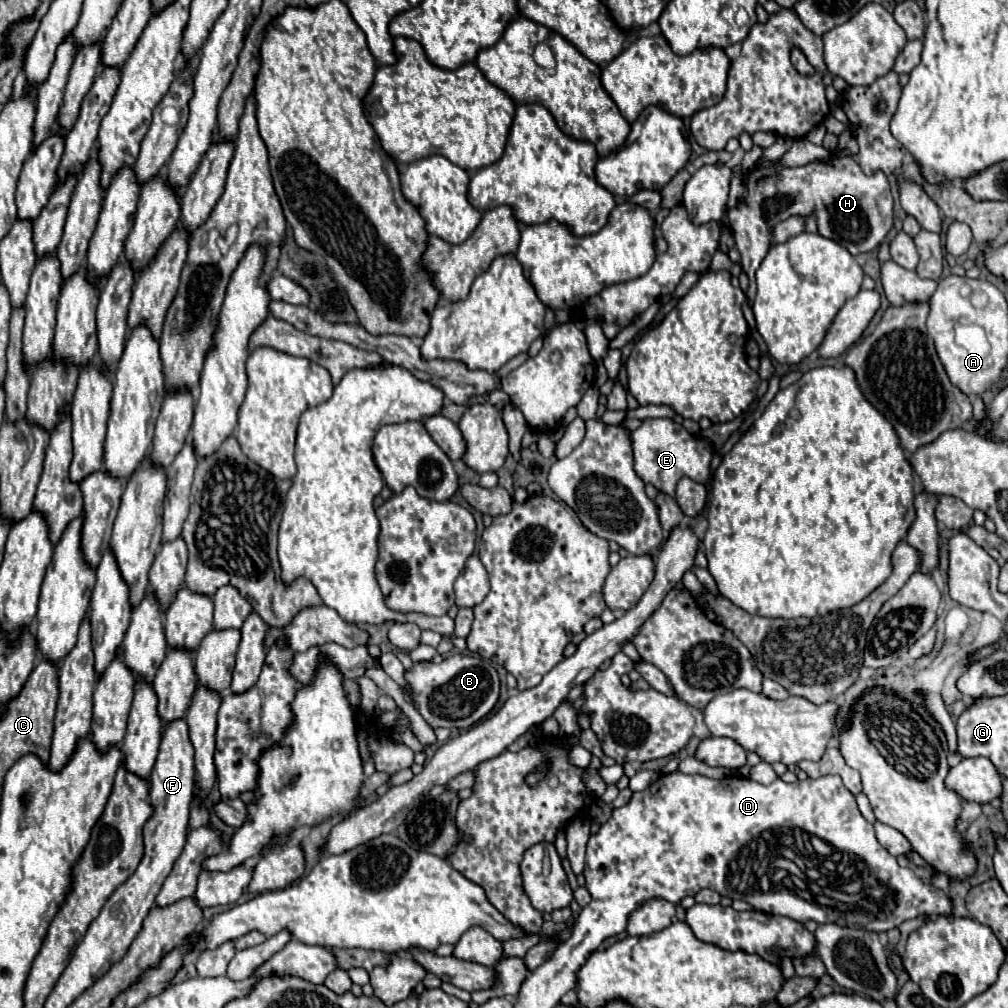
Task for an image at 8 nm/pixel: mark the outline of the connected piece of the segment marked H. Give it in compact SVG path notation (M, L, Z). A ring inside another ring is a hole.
M833 156L831 160L817 160L801 168L783 168L779 164L771 168L755 168L745 176L745 186L747 186L747 196L737 204L737 208L729 210L727 220L729 228L735 238L735 246L741 252L741 268L749 276L749 288L747 288L747 298L755 298L755 272L759 268L763 258L765 258L769 248L771 248L771 238L773 238L773 228L787 220L789 216L809 216L815 210L817 224L819 224L819 234L825 238L831 238L839 242L843 248L847 248L851 254L859 252L871 252L879 242L887 236L887 232L893 226L893 196L889 190L887 176L879 170L873 176L865 176L859 164L851 156Z

